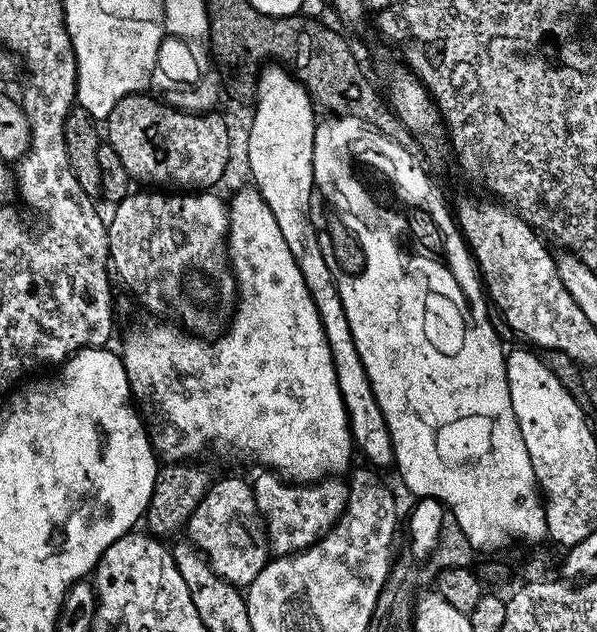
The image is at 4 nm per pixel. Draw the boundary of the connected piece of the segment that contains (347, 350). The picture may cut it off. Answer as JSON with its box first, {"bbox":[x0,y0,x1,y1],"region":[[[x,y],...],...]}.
{"bbox":[248,65,395,469],"region":[[[266,65],[261,68],[256,80],[256,98],[252,106],[255,116],[251,136],[248,137],[252,186],[260,193],[260,197],[264,197],[268,209],[272,209],[272,217],[276,217],[280,234],[284,241],[288,241],[288,249],[296,265],[300,265],[300,273],[304,273],[304,285],[308,285],[308,293],[312,293],[312,301],[320,313],[320,321],[332,349],[342,399],[350,418],[354,446],[370,462],[367,464],[383,469],[395,462],[390,430],[374,396],[360,353],[356,351],[356,341],[352,337],[352,329],[348,327],[344,301],[340,299],[340,289],[334,280],[334,267],[328,258],[327,248],[321,238],[318,240],[320,231],[314,228],[314,219],[310,216],[310,202],[314,197],[316,199],[313,171],[316,104],[306,87],[285,66]]]}

